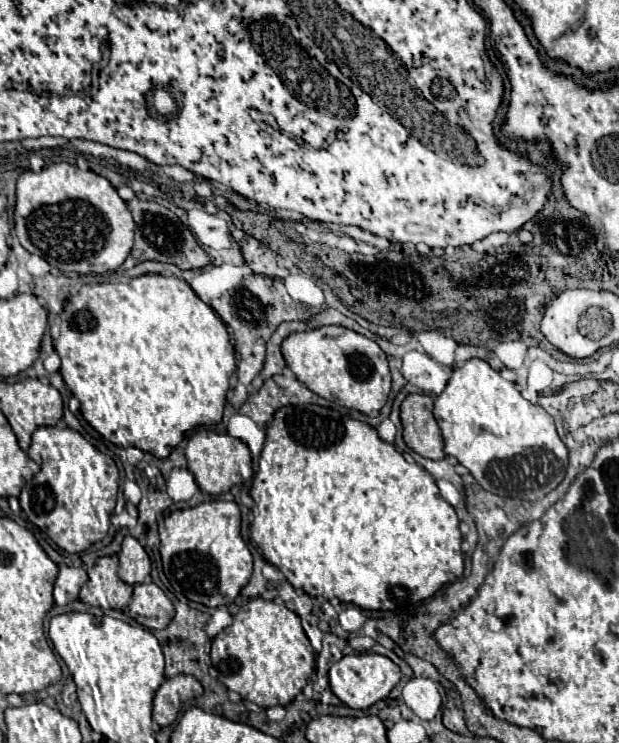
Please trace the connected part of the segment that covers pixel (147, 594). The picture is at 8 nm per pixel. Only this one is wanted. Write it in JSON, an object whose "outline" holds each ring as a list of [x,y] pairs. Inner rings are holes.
{"outline":[[[155,583],[137,585],[129,609],[131,617],[147,629],[163,629],[175,615],[173,603]]]}

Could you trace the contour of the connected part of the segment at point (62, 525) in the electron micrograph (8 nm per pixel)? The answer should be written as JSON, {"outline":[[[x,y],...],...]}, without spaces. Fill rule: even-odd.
{"outline":[[[39,427],[27,455],[41,465],[41,471],[19,495],[27,519],[45,531],[67,553],[81,553],[107,535],[111,513],[117,501],[119,471],[115,461],[97,451],[81,433],[65,427]]]}

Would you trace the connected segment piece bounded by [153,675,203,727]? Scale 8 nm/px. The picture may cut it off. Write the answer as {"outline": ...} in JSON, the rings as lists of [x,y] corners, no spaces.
{"outline":[[[177,675],[177,677],[167,679],[155,693],[153,721],[159,727],[167,727],[175,723],[181,709],[179,703],[199,697],[201,693],[203,693],[203,687],[193,675]]]}

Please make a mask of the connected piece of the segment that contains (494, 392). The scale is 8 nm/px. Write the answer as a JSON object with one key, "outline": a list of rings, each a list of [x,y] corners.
{"outline":[[[469,359],[461,367],[455,367],[445,391],[435,397],[433,415],[445,439],[445,455],[455,457],[463,467],[471,471],[475,481],[489,493],[511,499],[537,501],[553,491],[567,471],[567,447],[559,439],[553,417],[541,407],[521,397],[513,383],[503,379],[483,359]]]}

